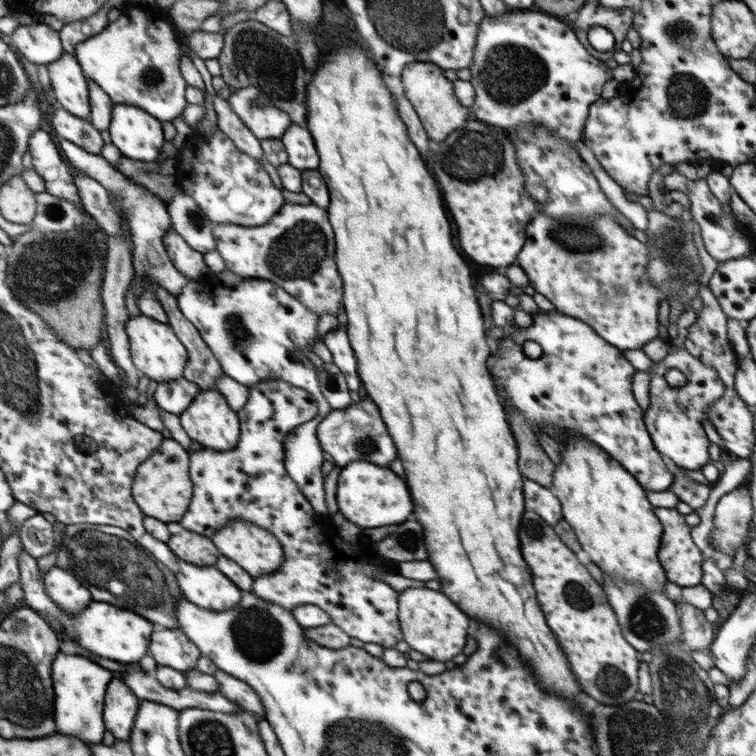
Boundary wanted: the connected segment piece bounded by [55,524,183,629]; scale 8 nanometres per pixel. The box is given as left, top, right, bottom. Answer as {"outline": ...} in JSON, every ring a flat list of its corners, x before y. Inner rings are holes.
{"outline":[[76,524,66,527,55,566,70,571,86,586,92,584,98,588,106,588,112,580,122,582,116,596,120,600,120,608,138,612,159,628,180,628,175,606,183,594,175,574,166,565,156,562,129,532,109,525],[126,588,132,588,134,592,126,592]]}

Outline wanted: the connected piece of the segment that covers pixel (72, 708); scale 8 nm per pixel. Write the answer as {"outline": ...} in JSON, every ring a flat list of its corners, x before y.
{"outline":[[68,654,57,655,54,659,54,676,53,688,56,692,55,710,58,708,58,718,56,718,58,732,66,736,79,738,90,744,100,744,104,738,104,732,107,728,103,719,104,699,110,681,113,679,114,673,111,670,106,670,94,662,90,662,88,658,82,656,68,656]]}

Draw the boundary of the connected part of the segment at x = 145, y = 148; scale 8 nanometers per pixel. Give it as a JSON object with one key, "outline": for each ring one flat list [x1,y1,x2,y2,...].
{"outline":[[115,104,109,126,112,145,124,157,153,165,165,142,157,117,134,105]]}

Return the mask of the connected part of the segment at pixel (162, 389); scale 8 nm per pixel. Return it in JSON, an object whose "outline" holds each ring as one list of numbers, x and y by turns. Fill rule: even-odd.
{"outline":[[181,379,159,383,153,395,158,407,172,414,182,414,194,400,201,388,191,380]]}

